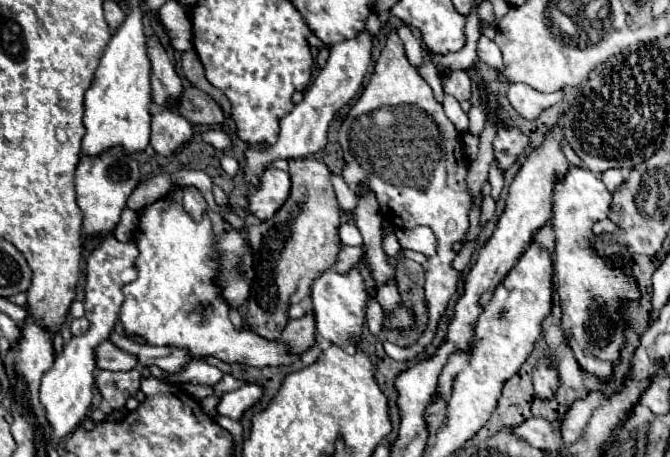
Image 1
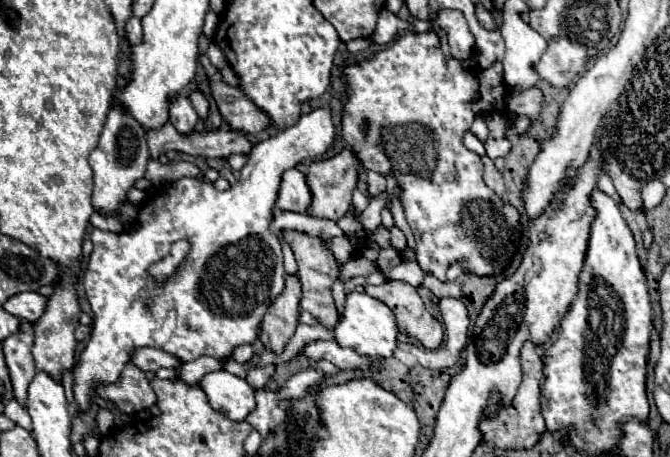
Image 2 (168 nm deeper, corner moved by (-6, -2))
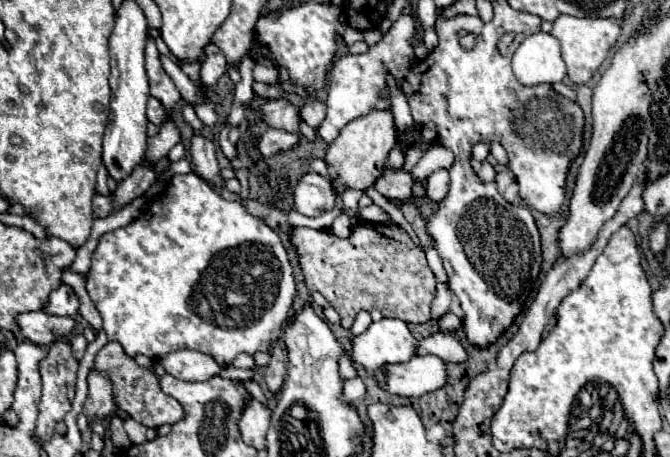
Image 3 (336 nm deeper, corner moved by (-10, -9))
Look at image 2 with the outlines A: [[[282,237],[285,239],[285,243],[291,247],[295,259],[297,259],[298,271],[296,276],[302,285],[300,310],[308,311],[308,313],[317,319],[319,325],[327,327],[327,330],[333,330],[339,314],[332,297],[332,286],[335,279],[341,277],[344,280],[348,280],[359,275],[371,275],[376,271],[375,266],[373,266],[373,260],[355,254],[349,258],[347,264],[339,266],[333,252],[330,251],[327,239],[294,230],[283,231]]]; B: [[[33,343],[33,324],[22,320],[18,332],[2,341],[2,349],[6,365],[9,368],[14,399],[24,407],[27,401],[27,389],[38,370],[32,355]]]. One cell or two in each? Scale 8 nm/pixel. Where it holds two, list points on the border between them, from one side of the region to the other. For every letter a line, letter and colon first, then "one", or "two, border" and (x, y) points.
A: one
B: one

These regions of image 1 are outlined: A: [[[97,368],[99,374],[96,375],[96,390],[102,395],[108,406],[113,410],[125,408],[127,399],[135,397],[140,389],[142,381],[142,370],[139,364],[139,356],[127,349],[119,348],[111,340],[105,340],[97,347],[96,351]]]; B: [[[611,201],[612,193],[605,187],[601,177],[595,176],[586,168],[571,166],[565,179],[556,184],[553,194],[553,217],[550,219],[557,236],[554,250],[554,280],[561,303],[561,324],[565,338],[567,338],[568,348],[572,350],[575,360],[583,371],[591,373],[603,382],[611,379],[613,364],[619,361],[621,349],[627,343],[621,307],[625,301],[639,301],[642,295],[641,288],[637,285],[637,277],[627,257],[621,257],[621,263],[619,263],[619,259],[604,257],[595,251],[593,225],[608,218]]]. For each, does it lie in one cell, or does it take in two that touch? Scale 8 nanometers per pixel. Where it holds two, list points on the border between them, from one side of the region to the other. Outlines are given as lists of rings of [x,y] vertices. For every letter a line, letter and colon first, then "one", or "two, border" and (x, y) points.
A: two, border (139, 367), (130, 370), (100, 370)
B: one

